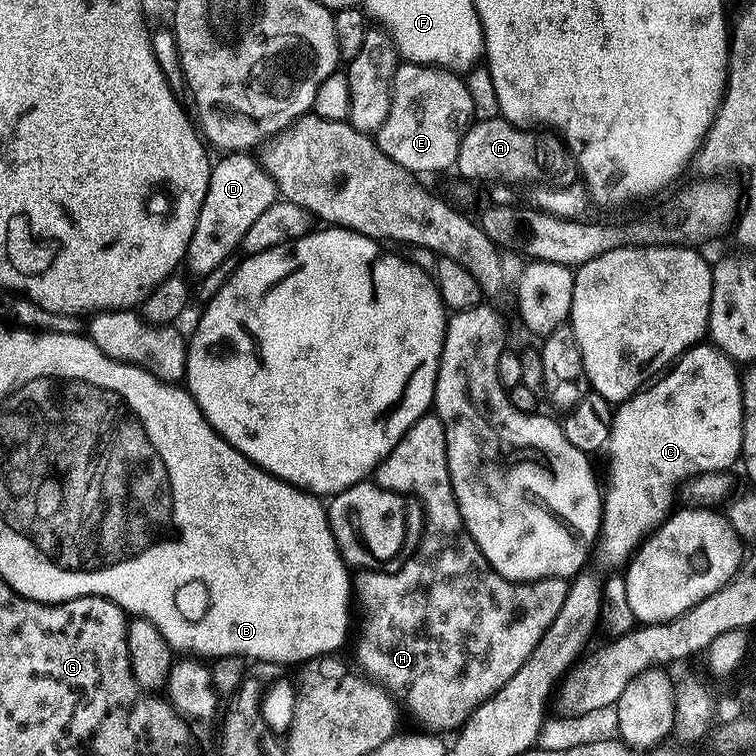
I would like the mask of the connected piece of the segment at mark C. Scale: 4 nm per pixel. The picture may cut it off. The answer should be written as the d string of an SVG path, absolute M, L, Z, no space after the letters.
M701 342L699 344L695 344L693 348L687 348L684 353L680 356L680 359L675 361L661 375L659 378L653 379L651 383L647 386L640 389L640 391L635 392L629 400L622 401L619 406L613 411L612 414L612 432L608 436L608 446L606 449L606 455L608 455L608 488L606 484L606 491L603 493L602 496L602 515L600 518L600 535L598 537L598 544L599 547L604 547L604 552L608 555L608 560L612 564L620 564L623 565L625 561L631 557L632 553L643 543L643 539L645 536L649 535L650 533L654 532L656 528L658 528L661 524L664 523L665 520L668 519L670 513L673 511L674 505L672 505L672 500L674 504L674 495L677 493L678 487L684 480L691 480L693 476L697 476L698 474L702 474L703 472L724 472L728 470L728 467L731 466L732 463L739 461L741 459L740 454L740 447L742 446L742 422L744 421L744 407L742 406L742 376L741 373L738 371L736 373L737 365L734 363L733 359L729 357L726 353L723 352L722 349L716 347L715 344L711 342Z

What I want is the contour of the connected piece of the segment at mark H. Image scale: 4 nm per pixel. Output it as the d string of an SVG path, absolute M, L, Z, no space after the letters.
M425 414L422 418L418 418L418 422L414 422L414 426L410 426L410 430L406 430L406 434L398 442L398 446L394 446L394 450L390 450L390 454L386 454L383 462L376 467L374 480L386 490L411 494L420 501L424 507L424 533L420 536L420 544L395 570L360 570L355 573L354 596L359 607L360 604L364 607L366 616L364 633L361 634L360 641L356 644L356 656L360 659L361 664L359 667L377 683L383 684L393 696L403 702L403 705L405 702L422 723L432 727L429 729L459 729L460 725L468 719L468 715L484 700L491 700L502 685L510 682L510 678L514 678L514 674L518 674L518 670L524 665L526 658L530 658L530 654L534 650L534 646L538 646L542 634L546 634L546 630L552 625L554 618L558 618L558 610L562 610L562 602L566 602L569 581L562 578L542 578L541 580L525 580L523 582L507 580L502 578L502 574L498 574L498 570L494 570L494 566L490 566L490 562L486 562L482 550L478 550L474 538L470 538L470 534L462 522L462 514L458 510L458 502L454 498L454 486L450 486L450 470L446 462L446 434L442 422L436 415Z

